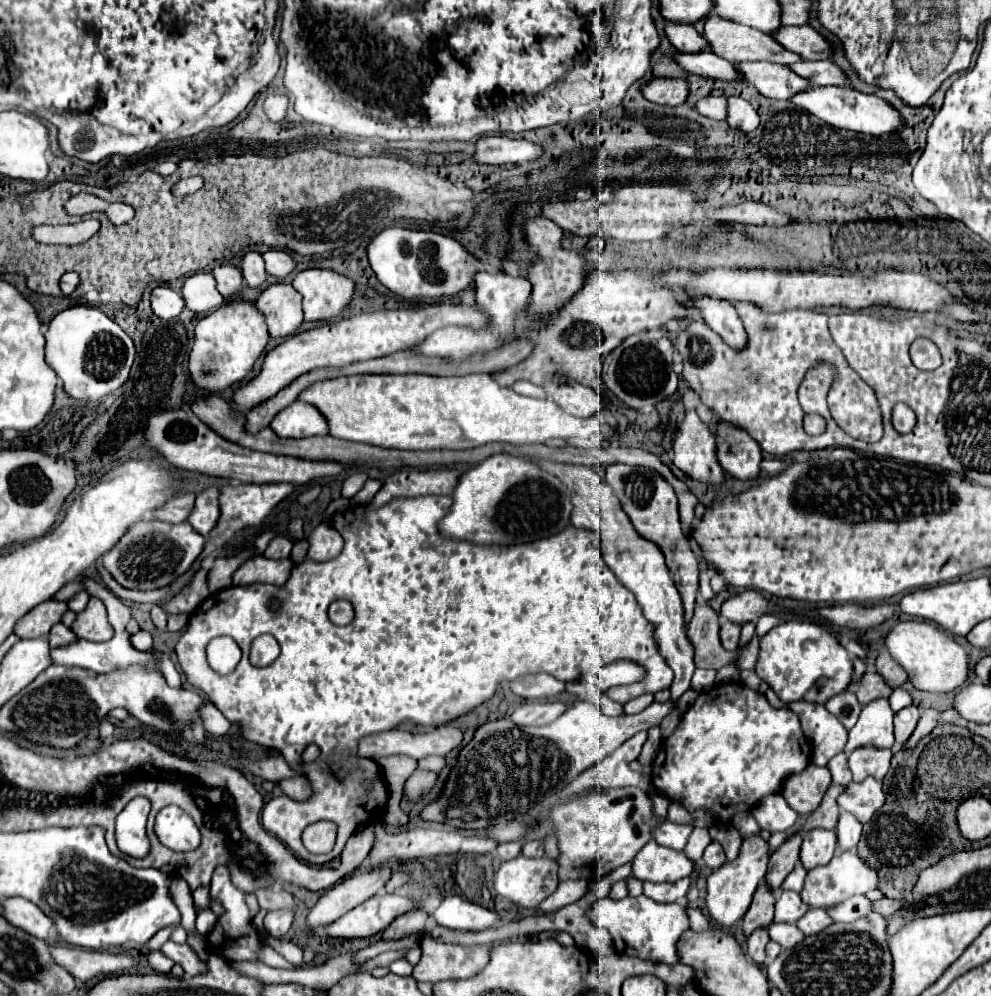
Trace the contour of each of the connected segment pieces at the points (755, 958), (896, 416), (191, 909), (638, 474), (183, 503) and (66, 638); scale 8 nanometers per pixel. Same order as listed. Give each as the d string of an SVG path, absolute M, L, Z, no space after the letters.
M765 928L753 932L753 936L747 938L747 952L745 952L745 956L757 966L765 966L765 960L767 960L765 958L765 944L767 942L769 942L769 934L767 934Z
M895 404L893 406L893 412L891 412L891 424L897 432L901 434L907 434L913 430L913 424L915 424L915 412L907 406L907 404Z
M173 878L171 880L171 886L169 886L169 892L171 892L171 898L173 902L177 904L183 920L181 920L181 926L187 930L187 934L195 934L195 906L193 906L193 896L191 896L191 890L189 886L185 884L185 880L181 878Z
M611 464L605 472L605 482L613 488L613 494L619 498L625 514L631 518L631 524L635 530L645 538L655 542L667 562L667 568L673 576L673 582L681 594L683 610L685 610L685 624L689 624L693 616L693 606L699 590L699 570L697 570L697 556L691 550L689 538L681 528L679 522L679 508L677 508L677 496L673 486L659 476L659 472L643 466L627 466L627 464Z
M179 494L179 496L173 496L161 508L157 508L153 512L153 516L157 520L163 520L163 522L179 524L179 522L183 522L183 520L189 518L189 512L193 510L193 502L195 502L195 494Z
M55 624L49 634L47 634L47 642L51 648L57 648L57 646L65 646L65 644L71 644L75 640L75 634L65 626L65 624Z

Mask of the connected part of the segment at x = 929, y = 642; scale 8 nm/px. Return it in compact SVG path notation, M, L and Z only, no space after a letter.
M899 622L887 636L887 648L891 656L905 668L911 684L925 692L953 692L965 686L969 678L967 650L959 646L933 622Z

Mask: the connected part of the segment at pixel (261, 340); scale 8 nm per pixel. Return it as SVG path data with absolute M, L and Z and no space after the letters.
M235 298L225 302L215 312L207 314L195 326L195 340L189 354L189 374L191 380L205 392L221 392L233 382L243 380L251 370L255 360L261 356L269 340L265 314L249 300Z

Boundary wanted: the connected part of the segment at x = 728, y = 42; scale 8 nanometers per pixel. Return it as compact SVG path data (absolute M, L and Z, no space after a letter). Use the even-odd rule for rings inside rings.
M715 14L705 18L705 28L703 28L703 36L711 48L713 54L729 60L729 62L741 62L741 60L769 60L775 64L793 64L797 60L801 60L797 54L789 52L787 48L781 48L781 44L777 44L769 34L765 32L757 32L749 26L719 18Z

